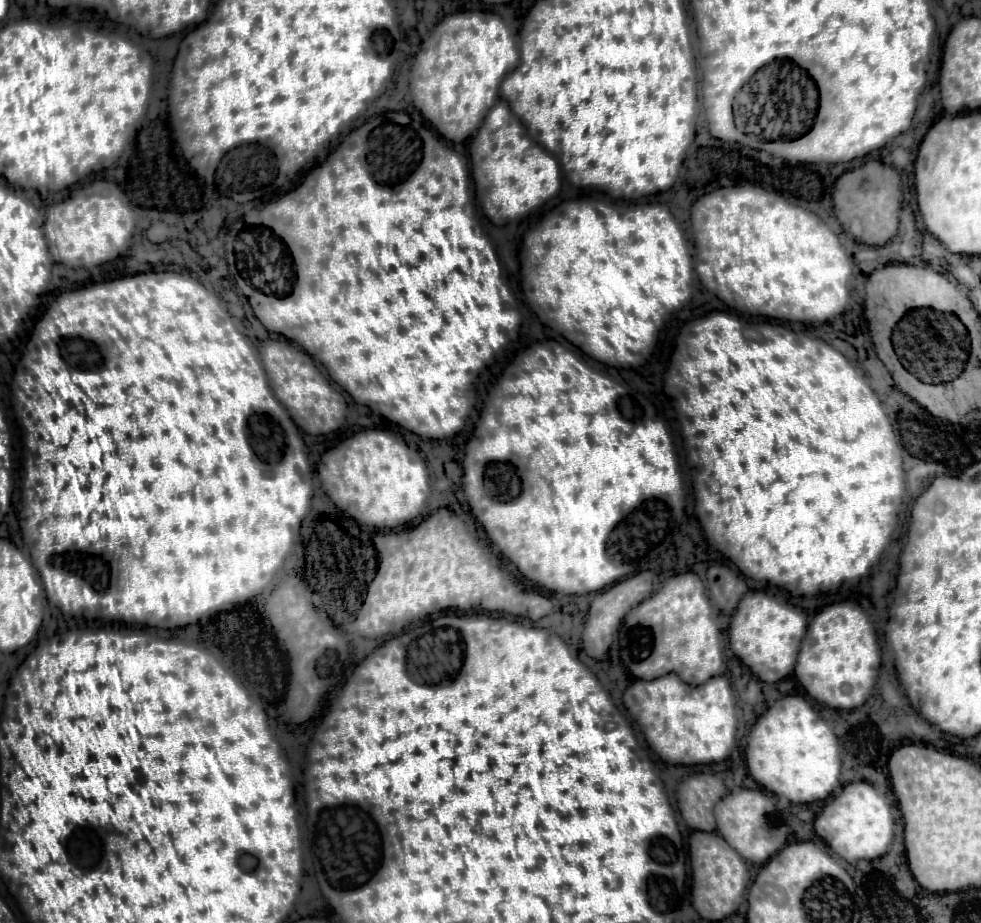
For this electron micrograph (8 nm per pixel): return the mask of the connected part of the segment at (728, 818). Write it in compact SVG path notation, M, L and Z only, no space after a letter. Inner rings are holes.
M738 788L730 792L724 800L720 800L714 808L714 816L718 822L718 834L748 862L764 864L768 862L782 846L786 846L786 838L780 834L770 834L766 830L766 814L778 814L776 796L766 794L764 790L746 790Z

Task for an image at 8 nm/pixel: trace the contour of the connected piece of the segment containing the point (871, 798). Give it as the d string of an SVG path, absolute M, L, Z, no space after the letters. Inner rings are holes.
M852 782L844 786L842 794L832 798L824 812L816 818L816 834L826 840L834 854L846 862L874 860L888 852L894 840L894 820L890 814L890 804L884 794L880 794L868 782Z

